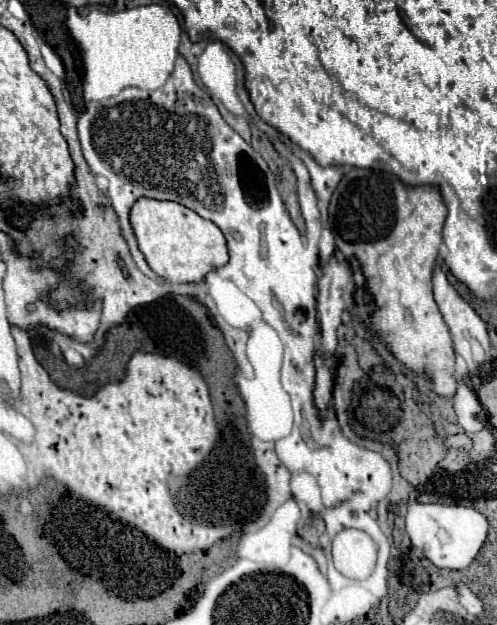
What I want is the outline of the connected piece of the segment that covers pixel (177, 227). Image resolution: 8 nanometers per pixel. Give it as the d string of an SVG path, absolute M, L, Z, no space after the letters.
M141 198L131 208L131 224L151 270L171 284L199 284L205 276L229 262L229 250L219 226L177 202Z

